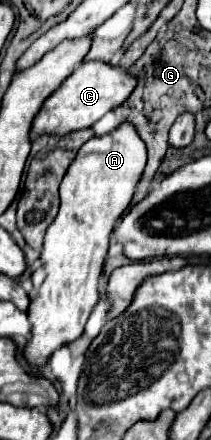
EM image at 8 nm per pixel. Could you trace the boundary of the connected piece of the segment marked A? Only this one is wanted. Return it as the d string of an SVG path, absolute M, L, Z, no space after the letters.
M121 124L111 134L95 136L87 144L83 144L77 154L77 160L69 166L69 170L61 182L61 190L59 190L61 192L59 214L53 220L53 224L47 228L47 234L45 234L45 244L43 244L43 252L41 252L43 266L37 268L31 276L33 290L29 292L31 306L29 306L27 314L29 314L29 322L31 322L33 330L31 330L29 344L25 348L25 358L31 366L41 368L59 346L63 346L65 342L73 342L83 334L89 312L99 300L97 282L103 272L105 254L109 250L109 236L115 228L115 222L121 218L121 214L127 210L127 206L133 198L135 186L145 168L145 160L147 160L147 150L143 146L143 140L139 138L139 134L135 134L135 130L131 130L131 126Z

